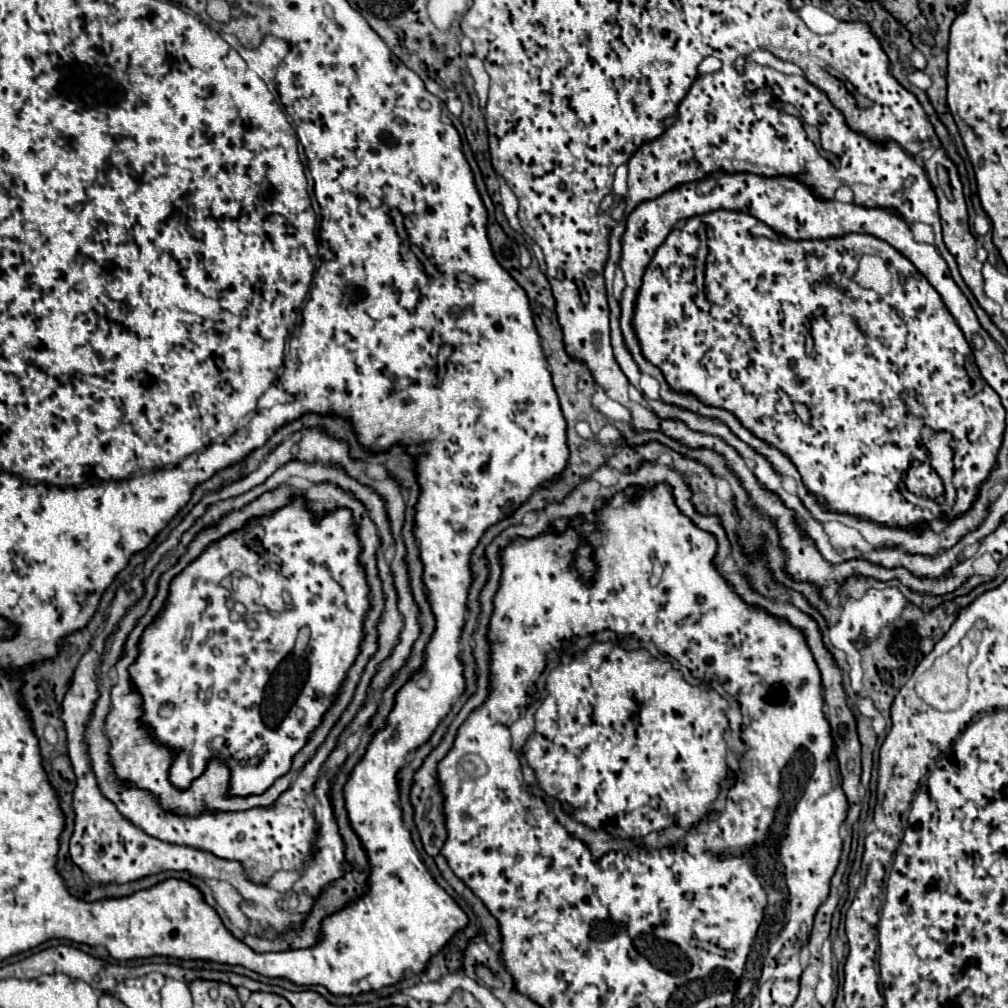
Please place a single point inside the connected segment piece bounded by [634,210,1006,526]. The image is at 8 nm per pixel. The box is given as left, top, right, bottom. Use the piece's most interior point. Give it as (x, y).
(871, 387)

